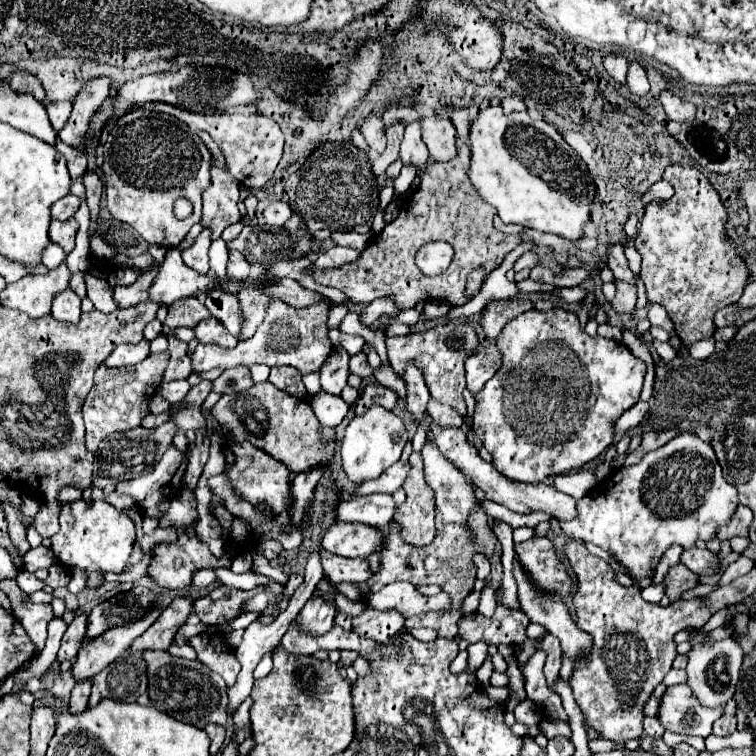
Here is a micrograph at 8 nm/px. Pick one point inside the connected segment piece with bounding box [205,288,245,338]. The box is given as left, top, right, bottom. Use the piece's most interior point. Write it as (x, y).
(225, 306)

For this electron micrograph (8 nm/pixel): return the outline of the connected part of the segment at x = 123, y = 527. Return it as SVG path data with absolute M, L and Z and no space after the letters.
M67 502L59 516L59 532L51 538L51 550L57 554L59 562L65 566L77 566L89 572L89 584L97 586L101 572L121 574L129 562L129 554L135 542L135 526L131 518L113 508L107 502Z

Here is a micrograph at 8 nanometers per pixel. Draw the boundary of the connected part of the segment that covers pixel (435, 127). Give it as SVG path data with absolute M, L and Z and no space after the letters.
M431 114L423 118L421 130L423 130L423 142L427 144L429 154L435 162L453 160L457 156L457 144L455 144L457 130L447 116Z

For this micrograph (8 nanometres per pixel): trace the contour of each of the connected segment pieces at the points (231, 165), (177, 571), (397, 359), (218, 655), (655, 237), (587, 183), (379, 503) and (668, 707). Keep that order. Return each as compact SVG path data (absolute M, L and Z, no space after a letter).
M160 102L139 104L138 108L171 114L181 122L192 126L193 129L205 130L207 134L211 134L211 138L219 144L219 148L221 148L223 154L225 154L229 172L231 172L241 184L251 186L253 190L261 188L265 182L269 182L269 178L273 176L273 172L275 172L275 168L277 168L279 160L281 160L281 154L283 154L283 132L281 132L281 128L279 128L279 124L277 124L275 120L267 118L267 116L259 116L259 114L252 112L249 113L249 106L247 105L236 106L229 109L217 109L213 112L189 112L189 110L185 110L185 108L176 106L169 108L169 104Z
M187 528L187 530L179 530L179 540L175 544L163 544L163 546L157 546L153 550L153 564L151 564L149 576L153 576L161 586L167 586L167 588L185 588L185 586L191 584L193 570L199 570L199 568L219 568L219 566L229 568L231 566L231 556L225 554L223 560L217 560L209 552L207 544L197 540L193 528Z
M449 322L445 326L435 326L425 332L413 332L407 336L397 336L397 338L387 338L387 354L389 362L395 370L397 376L405 370L407 362L417 366L423 372L425 384L431 392L431 398L443 404L453 406L457 412L465 414L467 406L463 400L463 390L465 390L465 360L477 352L479 348L479 336L475 328L467 322Z
M221 632L197 634L189 640L189 644L197 650L199 662L207 664L213 672L221 674L229 688L235 684L241 664L235 658L235 650L229 646L227 638Z
M669 166L663 172L663 178L675 188L675 194L669 200L649 202L645 206L645 216L633 244L643 258L639 278L647 286L647 298L651 304L661 304L667 310L681 338L681 352L687 354L695 342L713 336L716 330L713 322L715 312L741 298L745 280L749 278L749 270L741 256L735 252L733 242L725 234L727 212L711 182L693 166Z
M489 106L479 110L471 124L469 146L469 180L481 198L497 208L505 224L521 224L571 242L585 236L583 228L591 220L595 182L579 154L545 120L535 120L527 112L503 114L501 106Z
M339 492L335 514L337 522L359 522L375 528L385 528L393 518L393 498L389 494L349 494Z
M677 684L665 690L659 702L657 718L669 732L705 738L711 734L711 726L721 714L723 708L701 706L687 684Z

